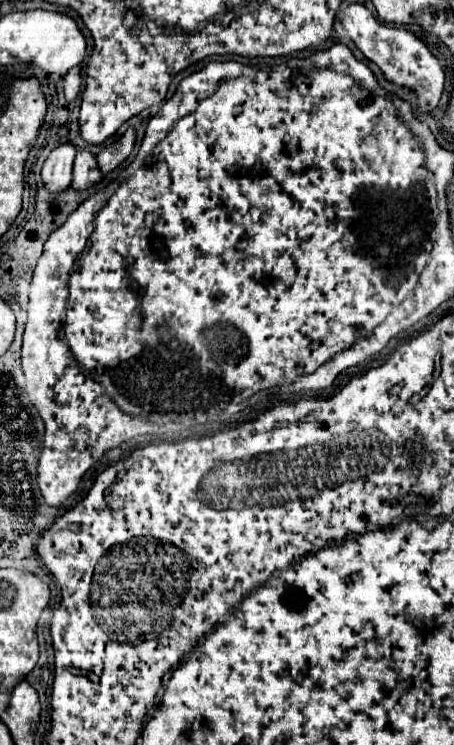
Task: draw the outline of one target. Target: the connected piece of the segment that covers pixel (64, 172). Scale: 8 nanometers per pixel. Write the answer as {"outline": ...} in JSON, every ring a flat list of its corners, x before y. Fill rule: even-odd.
{"outline":[[67,140,61,146,57,146,45,160,41,178,51,192,61,192,63,188,71,186,71,170,73,170,75,152,77,148]]}

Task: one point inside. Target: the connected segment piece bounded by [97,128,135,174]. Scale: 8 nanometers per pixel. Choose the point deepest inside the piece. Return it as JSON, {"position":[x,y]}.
{"position":[111,156]}

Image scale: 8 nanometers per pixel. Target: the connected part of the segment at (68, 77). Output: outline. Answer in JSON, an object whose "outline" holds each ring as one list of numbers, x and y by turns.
{"outline":[[75,66,73,70,69,70,63,78,63,88,65,88,65,98,71,102,77,98,79,90,83,86,83,78,81,78,81,66]]}

